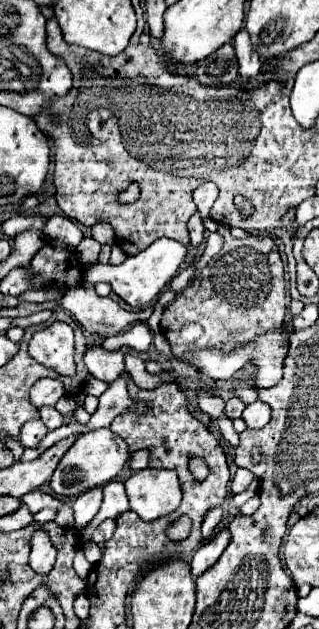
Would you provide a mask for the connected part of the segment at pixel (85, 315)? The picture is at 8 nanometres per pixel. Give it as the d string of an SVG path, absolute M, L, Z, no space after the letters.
M88 281L66 291L58 305L70 311L84 331L96 333L100 337L118 335L122 329L136 323L138 319L136 313L124 311L114 299L96 295L94 285Z

